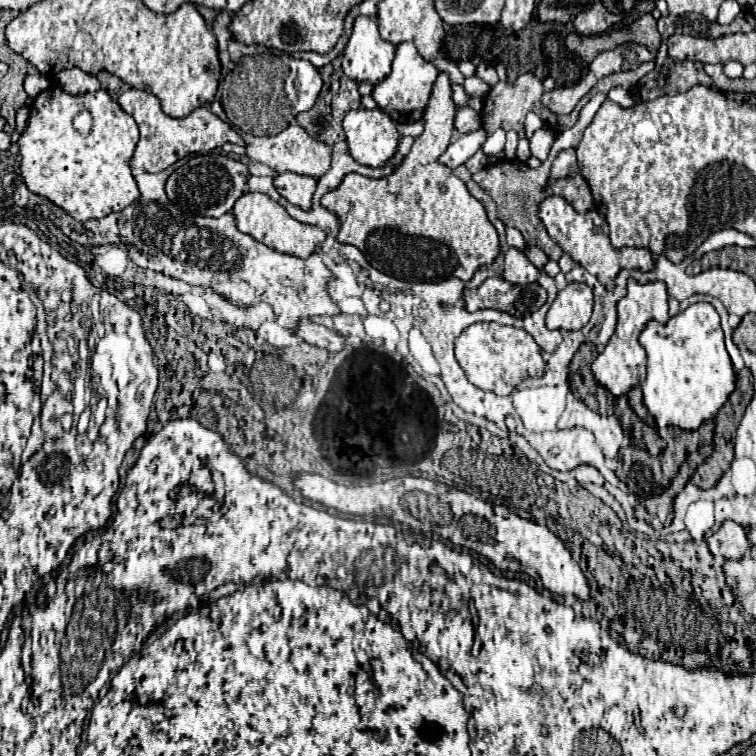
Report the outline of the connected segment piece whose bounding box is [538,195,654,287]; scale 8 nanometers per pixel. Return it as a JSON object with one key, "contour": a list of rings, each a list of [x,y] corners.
{"contour":[[[550,195],[544,201],[540,201],[540,213],[538,217],[548,229],[548,235],[562,247],[564,253],[568,253],[576,263],[580,263],[588,273],[598,277],[598,281],[604,287],[614,287],[614,277],[618,275],[620,269],[642,269],[648,271],[654,267],[652,255],[644,247],[622,247],[614,249],[610,239],[608,239],[608,225],[606,219],[596,208],[586,213],[578,213],[564,197],[560,195]]]}

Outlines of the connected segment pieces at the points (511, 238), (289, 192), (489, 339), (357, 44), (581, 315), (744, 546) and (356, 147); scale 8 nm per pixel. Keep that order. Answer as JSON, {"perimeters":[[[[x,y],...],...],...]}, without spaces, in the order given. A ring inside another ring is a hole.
{"perimeters":[[[[508,227],[508,229],[506,229],[506,241],[508,241],[510,247],[516,247],[516,249],[520,249],[520,251],[526,249],[526,243],[524,243],[522,233],[520,233],[518,229],[514,229],[514,227]]],[[[286,171],[286,173],[278,173],[274,177],[274,187],[292,205],[298,205],[302,209],[310,209],[312,195],[314,195],[314,189],[316,189],[316,179]]],[[[474,323],[460,333],[454,347],[456,361],[464,369],[468,381],[496,395],[510,395],[524,379],[542,377],[546,371],[540,347],[524,329],[506,327],[498,323]]],[[[356,17],[352,35],[342,53],[342,69],[354,81],[378,83],[390,73],[396,47],[384,41],[372,17]]],[[[568,283],[548,309],[546,327],[574,331],[582,329],[592,313],[592,289],[584,283]]],[[[724,521],[716,533],[706,537],[706,543],[714,557],[724,559],[740,559],[750,549],[746,529],[734,521]]],[[[356,109],[344,117],[350,155],[370,167],[386,163],[400,141],[394,121],[382,109]]]]}

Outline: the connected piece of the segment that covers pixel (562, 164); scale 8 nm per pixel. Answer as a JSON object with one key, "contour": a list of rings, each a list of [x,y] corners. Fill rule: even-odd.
{"contour":[[[574,149],[562,151],[554,159],[554,163],[552,163],[552,179],[566,177],[566,175],[574,175],[576,171],[578,171],[578,167],[576,167],[576,153],[574,153]]]}

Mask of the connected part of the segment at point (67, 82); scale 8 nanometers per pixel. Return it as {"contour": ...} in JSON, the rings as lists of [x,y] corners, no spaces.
{"contour":[[[78,67],[74,69],[64,69],[60,73],[56,73],[56,83],[72,93],[72,95],[78,95],[78,93],[86,93],[86,91],[98,91],[100,89],[100,81],[96,75],[90,75]]]}

